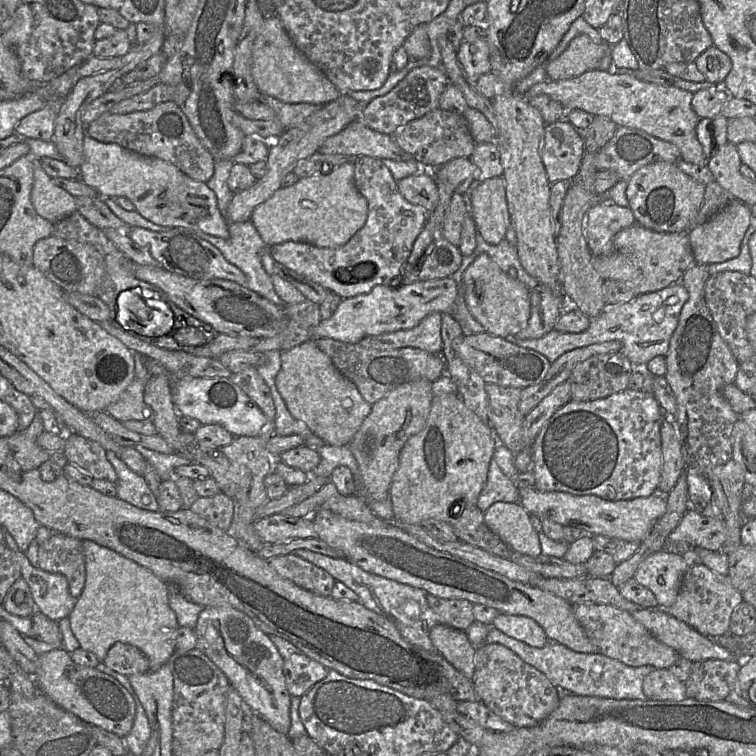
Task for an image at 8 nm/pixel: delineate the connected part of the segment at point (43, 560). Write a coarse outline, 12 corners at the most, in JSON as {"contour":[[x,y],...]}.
{"contour":[[54,533],[39,544],[38,568],[64,575],[70,594],[85,586],[82,540]]}

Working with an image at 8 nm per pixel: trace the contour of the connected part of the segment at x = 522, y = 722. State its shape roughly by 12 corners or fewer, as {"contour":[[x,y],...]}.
{"contour":[[501,644],[477,647],[472,682],[515,727],[534,727],[563,692]]}

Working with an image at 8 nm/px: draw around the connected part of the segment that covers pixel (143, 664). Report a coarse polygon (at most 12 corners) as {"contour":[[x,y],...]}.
{"contour":[[113,645],[102,663],[124,676],[150,671],[136,646]]}

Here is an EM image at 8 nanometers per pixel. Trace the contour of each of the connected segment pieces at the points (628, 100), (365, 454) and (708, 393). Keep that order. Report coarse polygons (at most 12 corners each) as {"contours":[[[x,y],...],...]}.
{"contours":[[[617,70],[547,80],[566,110],[605,116],[707,164],[693,93]],[[428,380],[372,405],[348,448],[368,505],[389,498],[400,452],[422,431]],[[709,265],[669,343],[690,508],[723,519],[709,471],[732,459],[741,417],[722,395],[739,362],[704,300]]]}

